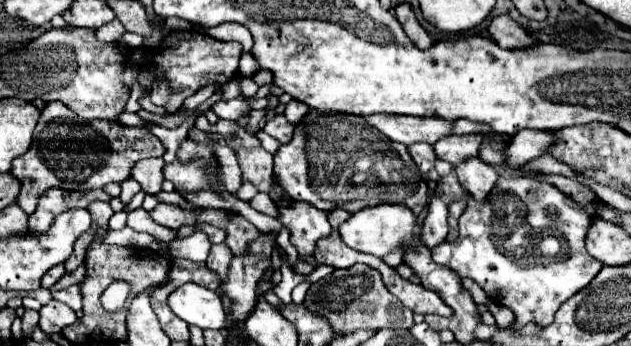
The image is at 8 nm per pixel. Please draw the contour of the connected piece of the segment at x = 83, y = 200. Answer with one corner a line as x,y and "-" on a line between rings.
49,189
37,205
37,211
29,217
29,231
45,233
53,223
55,215
73,209
73,207
87,207
91,201
109,203
111,197
103,189
95,189
79,193
79,191
63,191
63,189

